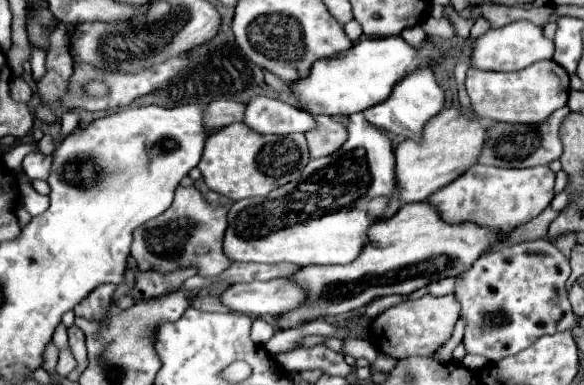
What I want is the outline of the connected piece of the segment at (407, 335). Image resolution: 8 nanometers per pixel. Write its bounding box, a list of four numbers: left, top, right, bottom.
[367,294,459,360]

